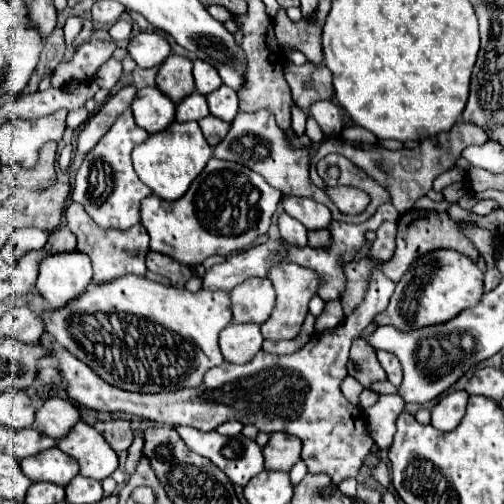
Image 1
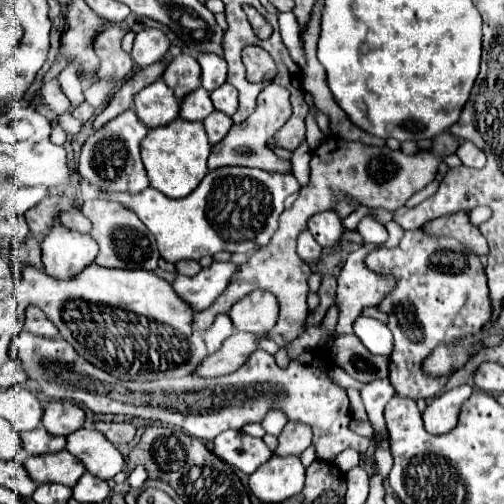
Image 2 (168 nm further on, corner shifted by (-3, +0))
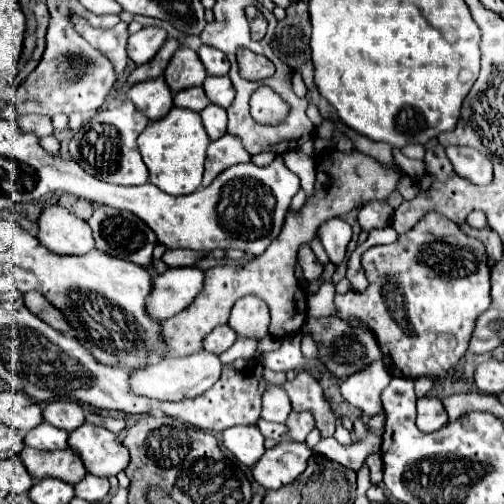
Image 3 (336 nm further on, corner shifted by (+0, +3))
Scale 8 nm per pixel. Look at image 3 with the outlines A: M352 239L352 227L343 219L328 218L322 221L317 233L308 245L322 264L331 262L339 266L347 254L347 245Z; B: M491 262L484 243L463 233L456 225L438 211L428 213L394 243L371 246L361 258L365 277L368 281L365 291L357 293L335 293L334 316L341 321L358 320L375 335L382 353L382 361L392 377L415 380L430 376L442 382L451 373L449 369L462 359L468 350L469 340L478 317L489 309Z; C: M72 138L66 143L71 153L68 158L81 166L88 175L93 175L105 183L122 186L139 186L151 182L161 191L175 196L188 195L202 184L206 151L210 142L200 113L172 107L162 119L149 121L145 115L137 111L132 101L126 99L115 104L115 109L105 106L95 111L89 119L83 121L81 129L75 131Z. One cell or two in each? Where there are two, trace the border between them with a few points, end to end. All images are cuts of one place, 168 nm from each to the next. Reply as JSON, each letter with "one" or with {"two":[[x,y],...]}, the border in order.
{"A":{"two":[[317,234],[326,252],[328,261]]},"B":"one","C":{"two":[[150,121],[136,139],[140,155],[148,172],[148,181]]}}

